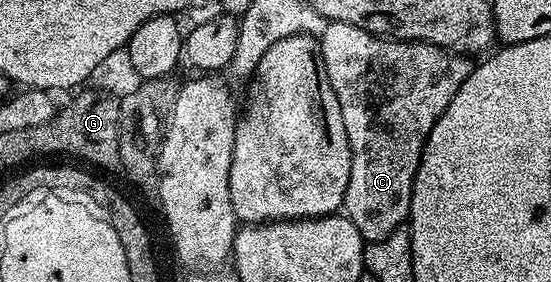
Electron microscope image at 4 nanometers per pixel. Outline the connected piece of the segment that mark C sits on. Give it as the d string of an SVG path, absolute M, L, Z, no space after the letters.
M339 21L329 22L320 40L326 74L342 108L344 131L348 131L352 151L352 171L346 188L344 213L352 223L356 223L363 242L383 241L407 224L412 187L426 140L440 115L444 115L448 103L452 103L456 91L460 91L468 79L472 61L469 56L450 53L439 45L423 41L392 41L388 37L377 37L352 23Z

